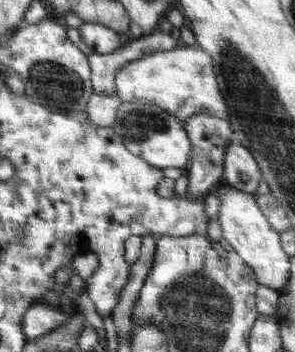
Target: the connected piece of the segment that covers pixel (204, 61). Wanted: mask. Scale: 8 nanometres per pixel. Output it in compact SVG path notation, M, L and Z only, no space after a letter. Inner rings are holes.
M196 42L171 50L155 51L127 62L116 72L115 93L123 103L152 103L171 112L182 124L197 114L227 119L227 106L221 97L213 72L213 60Z

